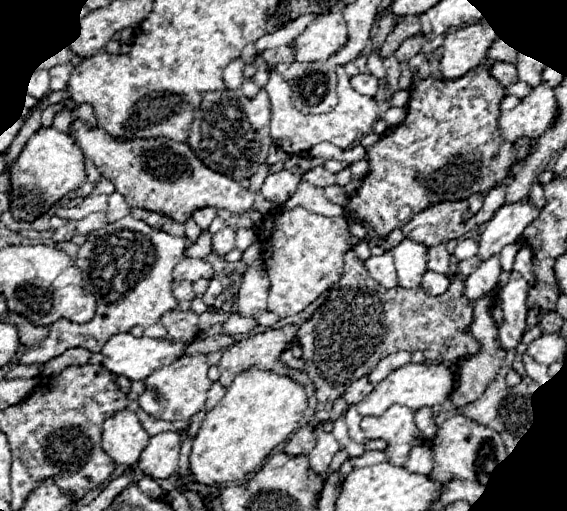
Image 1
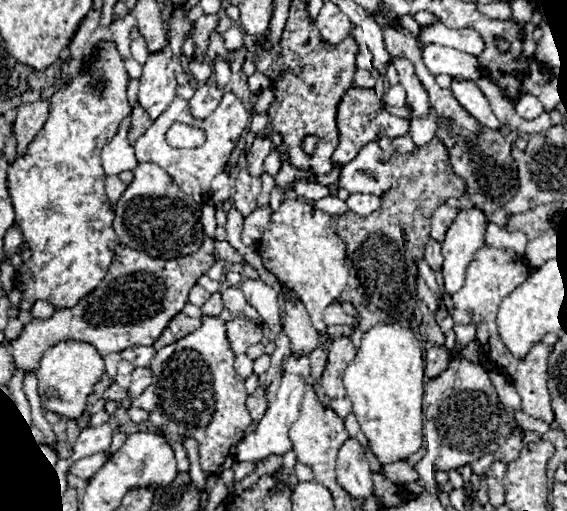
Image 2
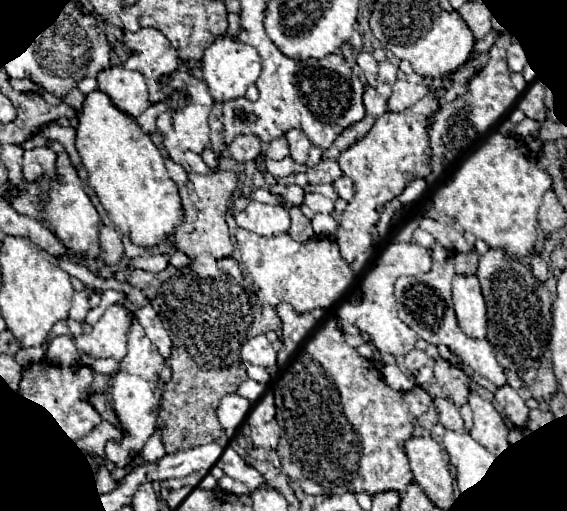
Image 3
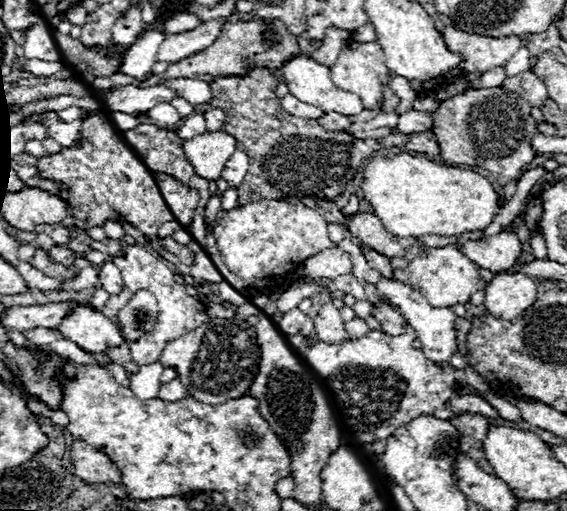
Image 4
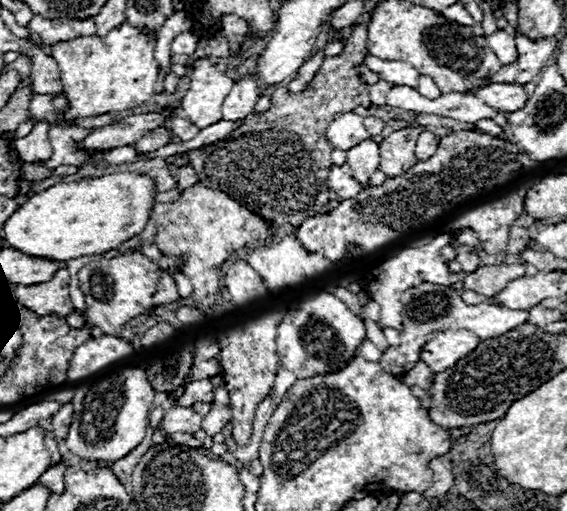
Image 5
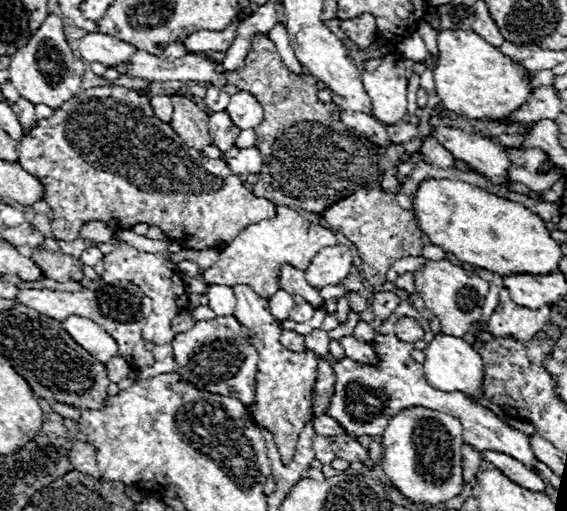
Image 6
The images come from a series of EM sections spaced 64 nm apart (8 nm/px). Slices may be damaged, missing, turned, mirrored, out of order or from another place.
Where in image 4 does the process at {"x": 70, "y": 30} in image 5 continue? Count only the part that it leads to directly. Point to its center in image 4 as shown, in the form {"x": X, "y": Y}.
{"x": 483, "y": 54}

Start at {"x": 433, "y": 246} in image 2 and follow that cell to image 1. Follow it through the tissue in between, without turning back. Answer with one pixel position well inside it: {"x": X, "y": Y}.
{"x": 356, "y": 392}

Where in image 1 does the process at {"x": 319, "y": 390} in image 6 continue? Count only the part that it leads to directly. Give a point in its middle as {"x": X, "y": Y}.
{"x": 156, "y": 221}

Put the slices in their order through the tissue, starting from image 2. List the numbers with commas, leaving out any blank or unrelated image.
2, 4, 1, 3, 6, 5

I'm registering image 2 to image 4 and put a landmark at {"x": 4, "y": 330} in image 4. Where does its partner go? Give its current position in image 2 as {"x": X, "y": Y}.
{"x": 132, "y": 8}

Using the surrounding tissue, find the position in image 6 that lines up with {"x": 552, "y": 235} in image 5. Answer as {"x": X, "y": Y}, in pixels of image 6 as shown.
{"x": 10, "y": 216}

